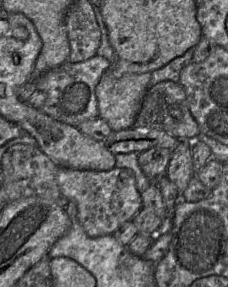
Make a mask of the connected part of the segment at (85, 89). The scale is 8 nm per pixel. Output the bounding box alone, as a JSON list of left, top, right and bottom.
[33,55,111,127]

